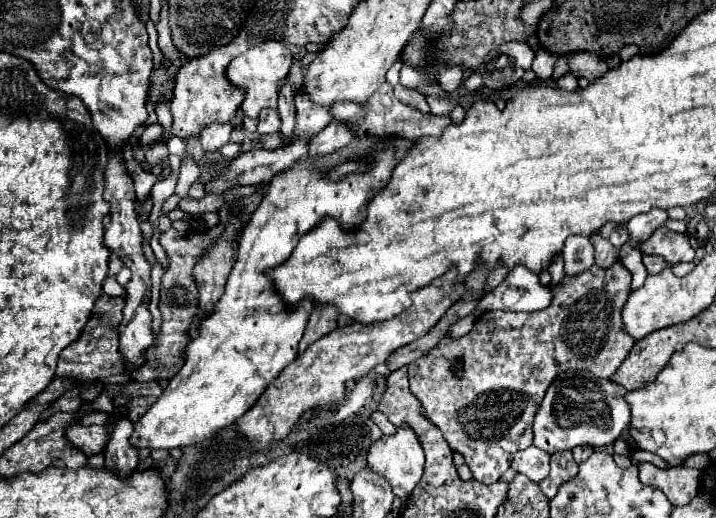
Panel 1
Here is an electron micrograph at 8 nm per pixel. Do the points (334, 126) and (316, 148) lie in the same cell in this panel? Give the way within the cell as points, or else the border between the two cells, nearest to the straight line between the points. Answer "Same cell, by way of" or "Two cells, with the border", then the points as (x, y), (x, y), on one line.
Same cell, by way of (315, 146)

